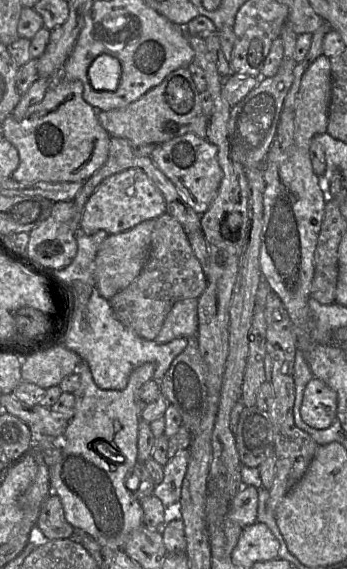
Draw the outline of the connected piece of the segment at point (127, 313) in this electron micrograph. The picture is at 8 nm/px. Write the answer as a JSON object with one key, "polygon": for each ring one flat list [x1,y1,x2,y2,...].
{"polygon":[[164,213,155,220,150,253,143,270,128,287,109,299,118,320,149,341,156,339,176,302,189,298,198,299,206,288,203,268,182,225,169,213]]}

